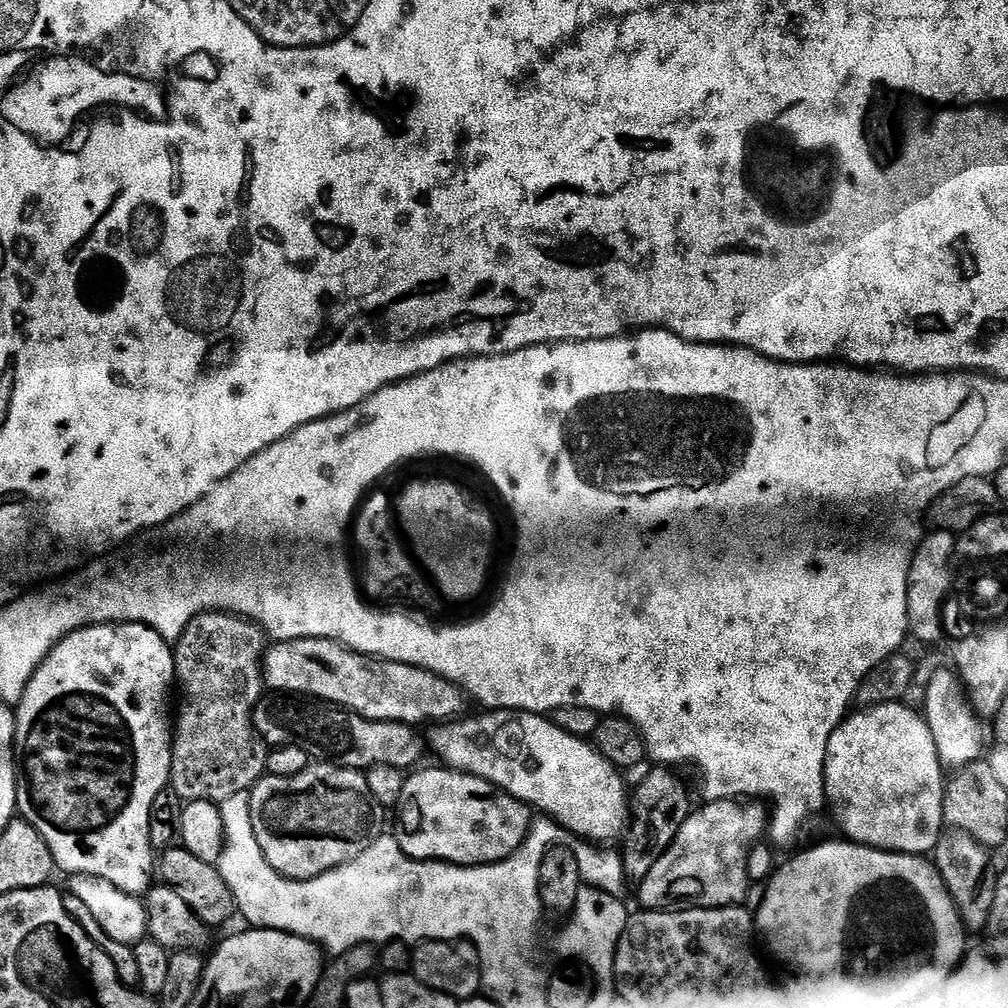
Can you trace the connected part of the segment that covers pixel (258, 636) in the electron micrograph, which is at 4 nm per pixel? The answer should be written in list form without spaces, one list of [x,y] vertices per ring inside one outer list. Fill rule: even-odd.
[[[204,612],[195,616],[175,641],[174,688],[180,691],[180,705],[174,708],[172,730],[172,765],[168,782],[170,792],[180,802],[208,800],[214,805],[234,798],[239,792],[247,793],[265,775],[263,763],[256,764],[256,751],[262,741],[252,727],[252,709],[265,695],[266,685],[262,675],[262,661],[266,651],[266,633],[260,625],[230,612]]]

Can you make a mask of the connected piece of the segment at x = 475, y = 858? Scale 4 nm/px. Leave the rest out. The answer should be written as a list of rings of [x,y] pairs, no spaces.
[[[447,766],[439,767],[428,768],[425,772],[413,771],[405,779],[398,805],[400,821],[397,822],[397,830],[395,829],[394,832],[405,856],[412,861],[475,866],[496,864],[514,855],[522,847],[533,827],[533,813],[528,805],[521,804],[512,796],[507,796],[505,792],[499,791],[495,784],[487,784],[482,778],[468,776],[464,772],[457,772]]]

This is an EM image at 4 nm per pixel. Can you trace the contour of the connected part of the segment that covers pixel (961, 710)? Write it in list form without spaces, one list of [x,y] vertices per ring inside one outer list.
[[[955,671],[936,672],[929,678],[928,685],[924,688],[922,715],[928,723],[932,744],[938,750],[938,758],[945,769],[967,769],[980,755],[980,759],[985,755],[984,732],[980,729],[981,717],[976,715],[969,704],[960,677]]]

